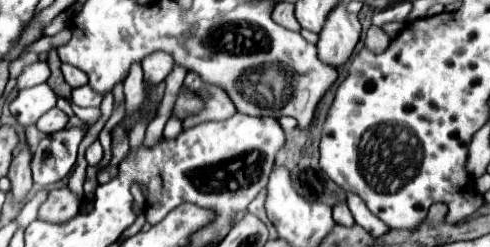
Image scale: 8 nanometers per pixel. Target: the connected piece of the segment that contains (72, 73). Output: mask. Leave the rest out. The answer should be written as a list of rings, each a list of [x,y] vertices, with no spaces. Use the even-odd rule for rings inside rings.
[[[63,63],[63,65],[61,65],[61,71],[63,71],[63,75],[65,75],[65,81],[67,81],[71,87],[87,85],[87,75],[85,75],[81,69],[77,69],[77,67],[69,65],[69,63]]]

